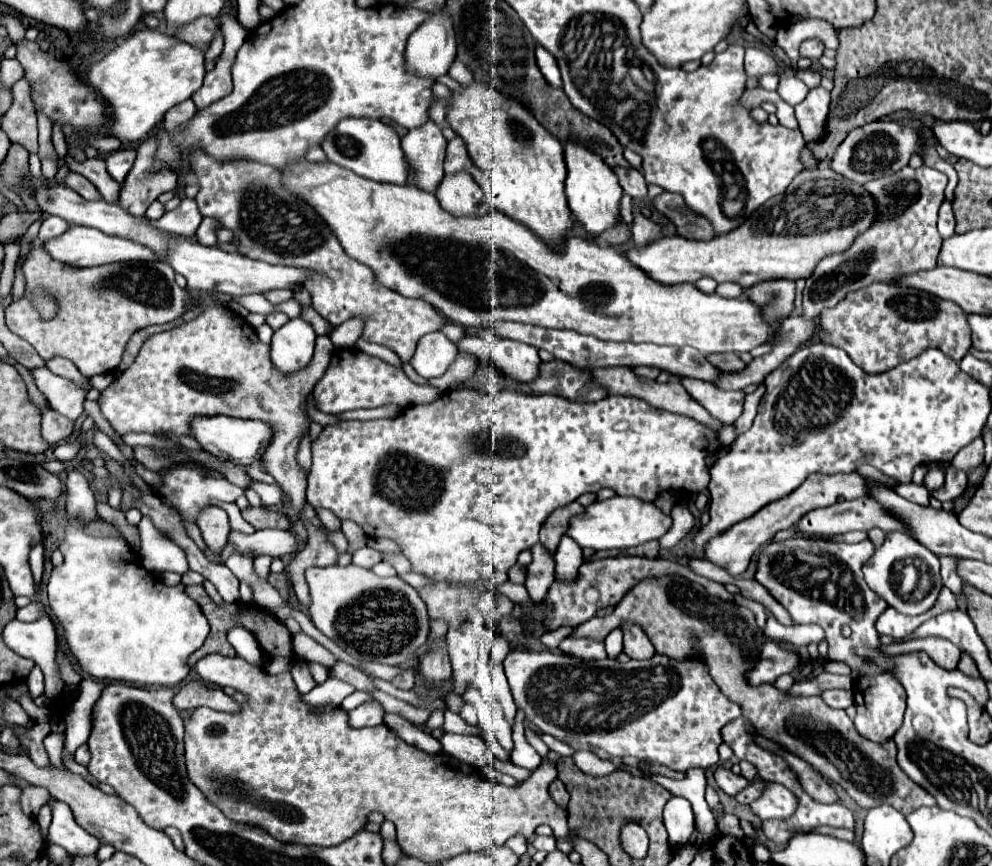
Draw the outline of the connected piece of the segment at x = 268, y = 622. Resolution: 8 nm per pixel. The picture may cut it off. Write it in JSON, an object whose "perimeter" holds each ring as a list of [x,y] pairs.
{"perimeter":[[[188,585],[188,587],[186,587],[186,593],[202,607],[202,611],[204,611],[208,623],[210,623],[210,635],[208,635],[206,643],[204,643],[194,655],[190,655],[188,665],[194,665],[196,659],[200,659],[200,657],[204,657],[204,655],[210,655],[210,653],[222,653],[222,655],[230,655],[230,657],[232,657],[236,651],[234,651],[234,647],[228,643],[228,639],[226,639],[226,635],[228,635],[228,631],[230,631],[232,627],[246,627],[246,629],[256,637],[256,641],[260,643],[264,655],[268,655],[270,659],[276,659],[276,657],[294,659],[292,633],[288,631],[288,627],[286,627],[280,619],[276,619],[272,613],[268,613],[268,609],[264,609],[264,607],[260,607],[260,605],[256,605],[256,603],[242,603],[242,601],[216,605],[216,603],[208,597],[208,593],[204,591],[202,585]]]}

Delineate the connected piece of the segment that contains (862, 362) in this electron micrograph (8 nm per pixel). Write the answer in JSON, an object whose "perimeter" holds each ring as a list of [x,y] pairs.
{"perimeter":[[[872,283],[852,291],[836,307],[826,309],[820,315],[818,333],[822,341],[844,349],[866,373],[884,373],[918,357],[926,349],[940,349],[960,363],[972,347],[966,313],[956,303],[888,283]]]}

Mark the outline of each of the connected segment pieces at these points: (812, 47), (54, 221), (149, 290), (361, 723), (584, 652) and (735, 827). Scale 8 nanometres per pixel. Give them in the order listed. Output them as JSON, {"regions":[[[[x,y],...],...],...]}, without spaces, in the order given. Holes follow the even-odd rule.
{"regions":[[[[806,39],[800,45],[800,57],[808,57],[808,59],[820,59],[824,53],[824,43],[820,39]]],[[[46,217],[38,231],[38,241],[46,241],[50,237],[58,237],[68,229],[68,223],[60,217]]],[[[34,249],[30,257],[22,265],[22,273],[26,279],[26,291],[20,299],[12,301],[6,307],[6,325],[12,333],[26,339],[42,359],[64,357],[70,359],[84,377],[94,377],[100,373],[114,371],[128,347],[130,337],[148,327],[148,325],[164,325],[178,319],[186,311],[186,291],[180,289],[174,281],[174,271],[170,265],[162,261],[154,263],[110,263],[102,267],[70,267],[50,259],[42,249]],[[34,289],[44,289],[48,297],[58,303],[58,313],[52,319],[42,319],[38,311],[34,311],[34,303],[30,299]]],[[[372,701],[372,703],[364,703],[352,711],[348,711],[348,723],[350,727],[374,727],[374,725],[382,725],[384,723],[384,709],[380,707],[380,703]]],[[[564,639],[558,645],[558,651],[570,657],[578,657],[578,659],[604,659],[606,657],[604,643],[598,643],[592,639]]],[[[725,813],[719,821],[719,832],[720,833],[734,833],[734,837],[742,839],[744,833],[740,829],[740,820],[738,817],[734,817],[733,814]]]]}

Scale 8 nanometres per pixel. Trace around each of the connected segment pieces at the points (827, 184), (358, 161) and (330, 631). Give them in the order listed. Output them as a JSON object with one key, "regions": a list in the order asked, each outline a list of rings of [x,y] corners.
{"regions":[[[[816,167],[816,169],[804,169],[800,171],[788,191],[784,195],[772,197],[766,201],[746,223],[742,223],[738,229],[718,235],[712,241],[690,241],[684,237],[660,237],[654,239],[642,247],[632,247],[626,251],[626,257],[630,263],[634,263],[638,269],[642,269],[650,279],[662,283],[662,285],[678,285],[678,283],[696,283],[702,277],[710,277],[716,283],[738,283],[744,289],[752,287],[760,281],[768,279],[800,279],[810,277],[816,263],[830,255],[844,251],[852,245],[854,237],[866,231],[874,221],[874,201],[864,191],[862,185],[850,183],[842,175],[836,175],[830,167]]],[[[342,119],[334,133],[326,135],[322,141],[322,149],[330,161],[340,167],[354,171],[360,177],[382,181],[382,183],[400,183],[408,185],[412,179],[412,167],[400,147],[400,137],[396,131],[382,121],[374,119]]],[[[330,565],[330,567],[310,567],[306,569],[306,583],[310,587],[310,619],[326,637],[336,641],[348,655],[360,661],[378,661],[384,665],[402,665],[406,663],[420,645],[428,639],[428,613],[426,605],[420,599],[418,591],[410,587],[400,577],[378,577],[368,569],[348,565]]]]}

